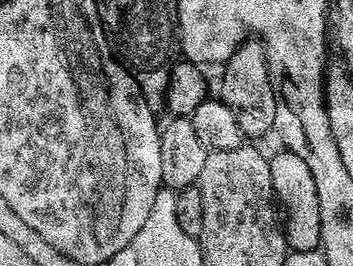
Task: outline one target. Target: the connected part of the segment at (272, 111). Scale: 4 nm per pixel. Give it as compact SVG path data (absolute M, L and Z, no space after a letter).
M249 38L245 40L240 45L240 49L229 58L223 72L224 85L221 86L220 93L218 93L219 99L234 112L234 117L237 118L238 125L245 137L264 136L268 131L271 133L275 129L276 119L278 118L278 102L276 101L276 91L270 82L268 49L264 47L259 39Z

